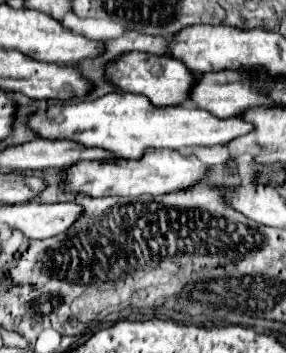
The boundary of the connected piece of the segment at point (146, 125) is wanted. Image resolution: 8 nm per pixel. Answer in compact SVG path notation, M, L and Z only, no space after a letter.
M106 94L98 100L84 100L80 104L62 104L48 108L46 116L32 114L28 120L30 128L38 130L42 138L68 138L84 146L98 146L118 154L120 158L138 160L148 148L190 148L190 146L226 146L238 136L254 130L250 122L242 118L218 118L196 106L154 106L142 94Z

